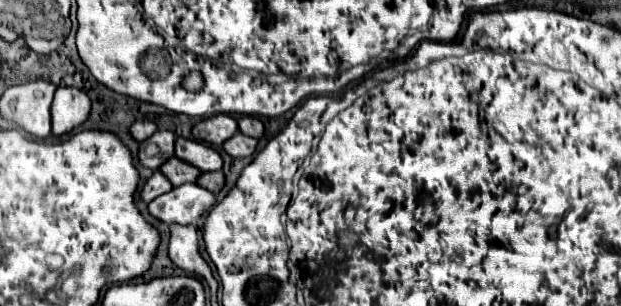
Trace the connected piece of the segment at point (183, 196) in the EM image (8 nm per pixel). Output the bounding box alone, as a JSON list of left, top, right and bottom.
[149,183,215,225]

